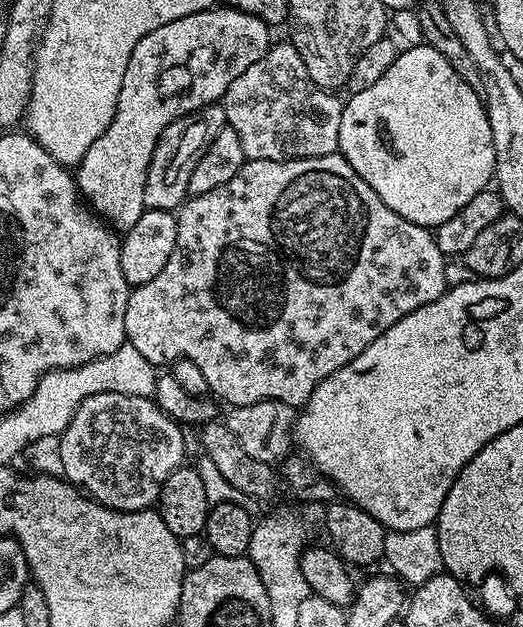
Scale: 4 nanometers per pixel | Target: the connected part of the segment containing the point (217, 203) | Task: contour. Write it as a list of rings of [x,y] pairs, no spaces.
[[[337,153],[309,159],[288,159],[285,163],[249,159],[242,169],[238,169],[238,173],[234,173],[234,177],[230,177],[230,181],[226,181],[226,185],[218,185],[218,189],[210,189],[210,193],[193,195],[184,200],[176,215],[176,240],[170,261],[166,261],[162,273],[158,273],[154,281],[146,281],[141,287],[129,290],[124,337],[128,345],[138,349],[146,361],[153,365],[171,365],[179,359],[194,361],[194,365],[202,369],[202,377],[206,377],[209,392],[217,400],[225,399],[232,407],[281,399],[286,405],[300,409],[322,380],[342,369],[342,365],[354,361],[354,357],[358,357],[366,345],[382,337],[390,325],[402,321],[402,317],[414,313],[427,303],[433,303],[444,294],[449,282],[444,263],[446,257],[438,249],[435,234],[429,228],[406,221],[406,217],[394,213],[394,209],[390,209],[386,201],[382,201],[382,197],[378,197],[378,193],[374,193],[366,181],[362,181],[362,177],[358,177],[343,155]]]

